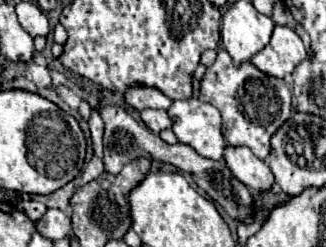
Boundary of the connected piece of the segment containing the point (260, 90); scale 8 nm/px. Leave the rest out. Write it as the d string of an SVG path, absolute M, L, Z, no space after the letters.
M218 50L216 62L208 66L200 82L198 100L204 100L220 110L222 134L228 146L246 146L260 160L266 160L270 154L270 138L274 132L278 132L278 128L292 116L292 92L288 84L280 78L266 76L248 60L234 66L226 50Z

